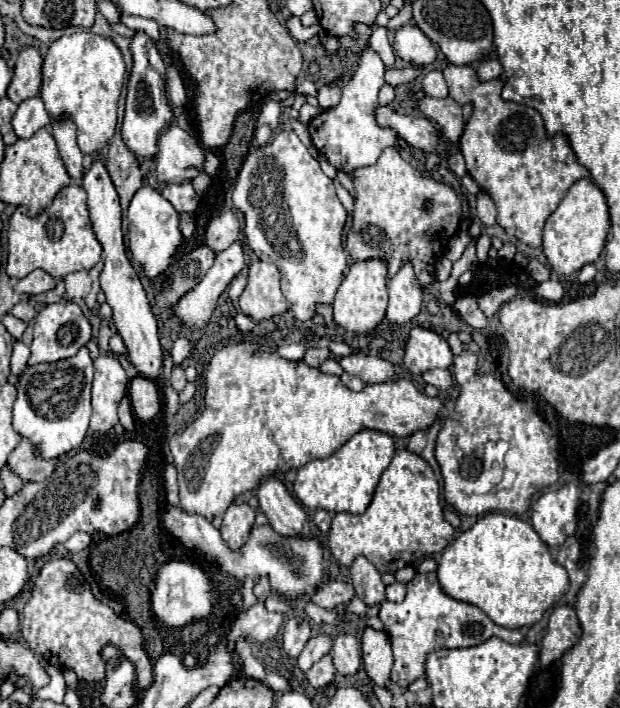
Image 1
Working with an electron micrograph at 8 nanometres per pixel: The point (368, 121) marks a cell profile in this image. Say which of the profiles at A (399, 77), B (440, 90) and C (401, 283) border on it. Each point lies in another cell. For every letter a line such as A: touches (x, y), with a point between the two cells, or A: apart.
A: touches (384, 76)
B: apart
C: apart

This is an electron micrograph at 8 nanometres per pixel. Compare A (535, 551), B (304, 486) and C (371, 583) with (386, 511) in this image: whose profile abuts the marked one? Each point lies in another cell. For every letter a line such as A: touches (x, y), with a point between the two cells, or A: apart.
A: touches (447, 545)
B: touches (374, 491)
C: touches (369, 561)

